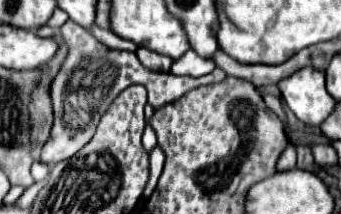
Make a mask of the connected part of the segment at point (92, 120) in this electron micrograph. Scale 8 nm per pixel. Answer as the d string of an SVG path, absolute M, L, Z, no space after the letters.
M68 20L60 28L60 34L62 34L64 42L68 44L68 56L64 58L60 72L54 76L54 80L50 84L54 124L50 130L50 138L46 140L42 154L40 154L40 162L44 162L44 164L62 162L66 158L72 158L78 150L82 150L82 146L86 146L86 142L94 136L94 130L96 130L102 114L106 114L106 110L110 108L114 98L118 98L118 94L132 84L142 84L148 90L150 106L154 110L158 110L166 104L182 98L186 92L190 92L198 86L222 82L226 78L226 74L220 68L214 68L210 74L200 76L200 78L174 76L170 72L146 70L134 52L122 52L122 50L110 50L110 48L106 50L104 44L100 44L88 30L82 30L82 26L78 26L72 20Z

